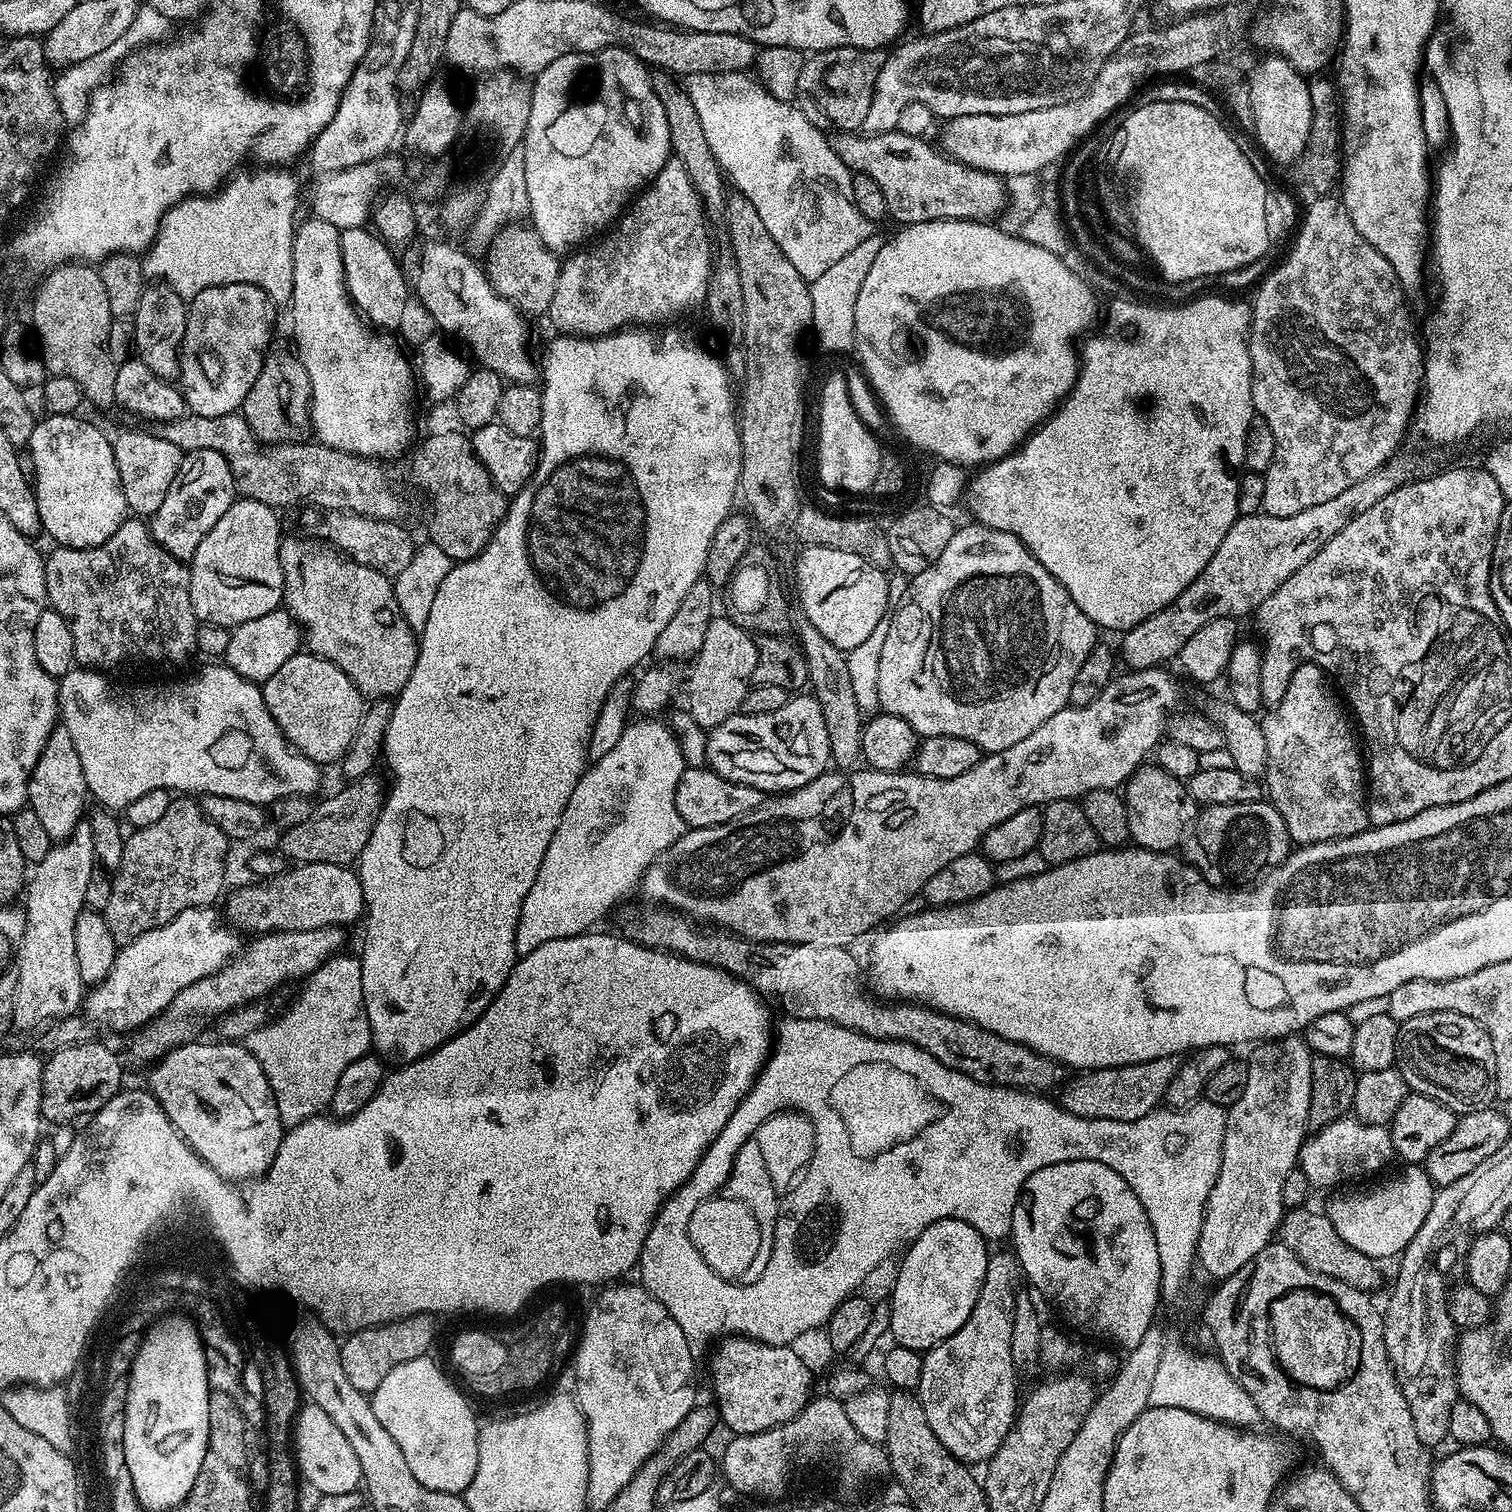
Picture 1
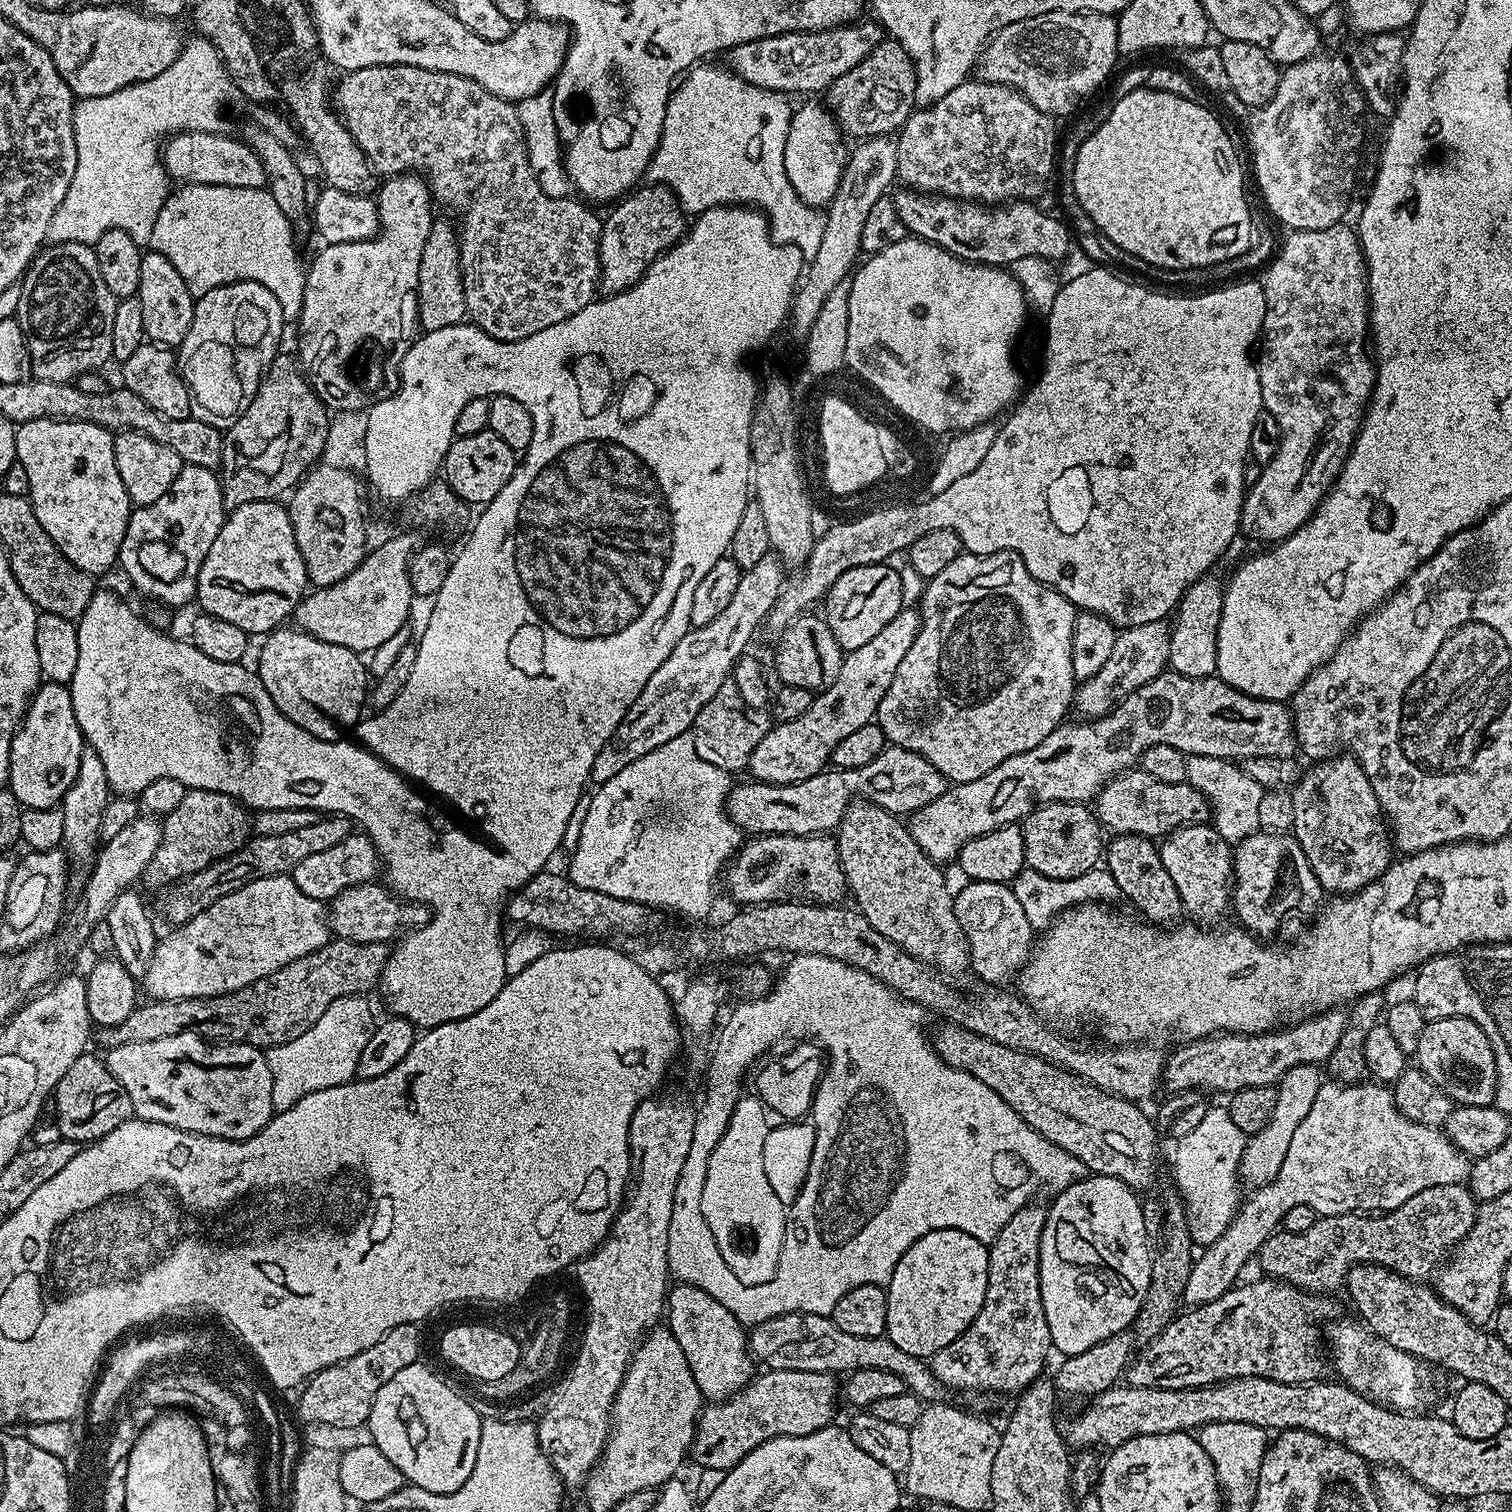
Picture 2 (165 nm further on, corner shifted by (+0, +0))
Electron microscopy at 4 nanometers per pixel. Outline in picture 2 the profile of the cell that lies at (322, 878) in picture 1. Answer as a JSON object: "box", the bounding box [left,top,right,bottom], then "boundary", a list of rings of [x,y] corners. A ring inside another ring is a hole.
{"box":[330,882,430,944],"boundary":[[[369,882],[353,888],[342,890],[330,901],[330,928],[339,939],[358,942],[359,944],[383,944],[391,941],[391,936],[403,924],[423,926],[430,919],[430,912],[423,903],[404,902],[399,899],[383,883]]]}

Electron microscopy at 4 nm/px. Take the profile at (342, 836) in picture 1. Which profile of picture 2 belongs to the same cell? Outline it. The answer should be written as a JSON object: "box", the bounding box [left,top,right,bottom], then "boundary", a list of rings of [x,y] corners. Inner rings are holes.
{"box":[156,814,354,926],"boundary":[[[328,814],[318,822],[310,826],[302,826],[302,830],[290,830],[290,834],[281,836],[257,836],[253,835],[234,854],[230,854],[215,862],[208,868],[198,870],[192,876],[186,876],[182,880],[169,884],[159,893],[160,901],[156,908],[160,916],[165,920],[166,925],[175,926],[184,924],[212,906],[216,899],[223,895],[238,890],[255,879],[266,878],[267,876],[280,873],[291,873],[302,858],[309,854],[322,854],[322,850],[330,850],[330,846],[338,846],[346,837],[353,835],[354,824],[343,814]]]}

